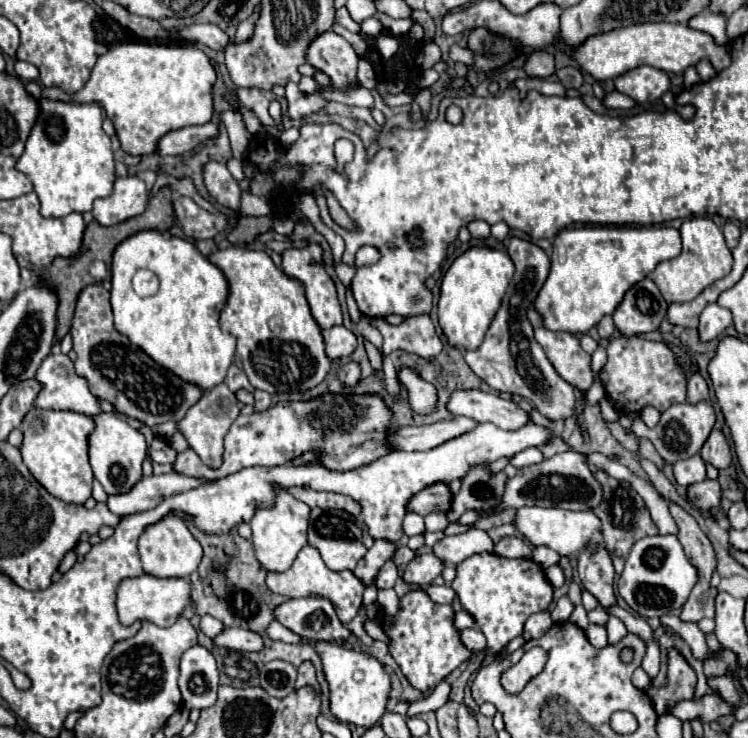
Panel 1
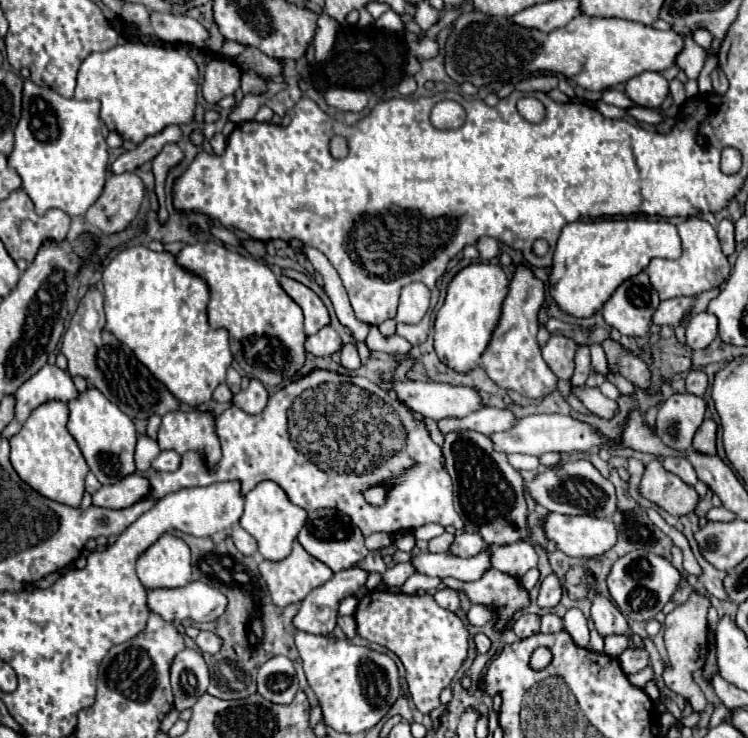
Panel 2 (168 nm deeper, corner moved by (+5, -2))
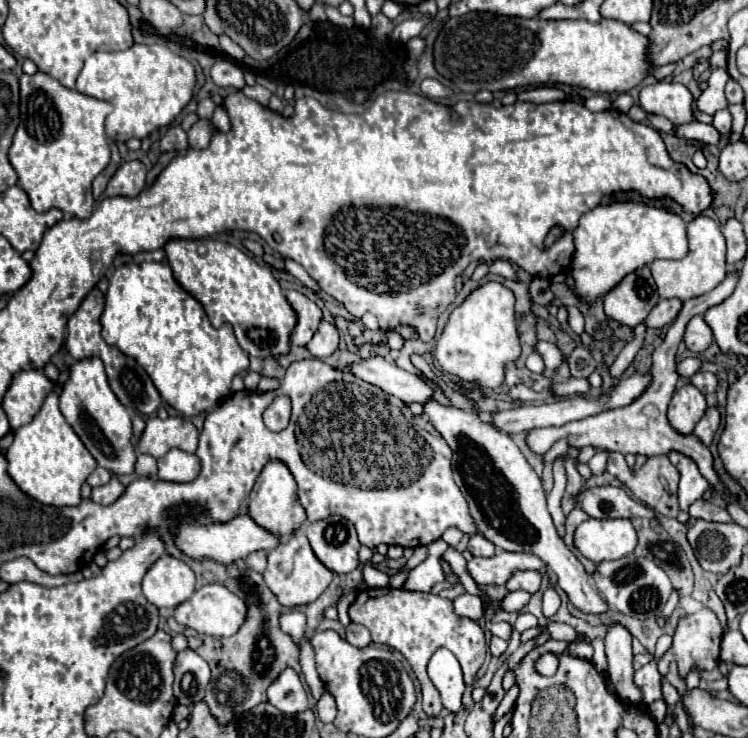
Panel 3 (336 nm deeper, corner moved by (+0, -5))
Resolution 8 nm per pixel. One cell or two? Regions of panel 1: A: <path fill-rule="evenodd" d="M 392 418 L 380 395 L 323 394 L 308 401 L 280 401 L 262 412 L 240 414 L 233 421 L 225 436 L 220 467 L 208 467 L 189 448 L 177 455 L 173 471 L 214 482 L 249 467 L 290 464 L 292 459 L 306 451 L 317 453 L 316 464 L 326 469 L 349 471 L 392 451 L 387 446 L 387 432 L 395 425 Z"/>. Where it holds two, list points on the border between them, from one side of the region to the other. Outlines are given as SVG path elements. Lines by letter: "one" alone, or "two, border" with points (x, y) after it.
A: one

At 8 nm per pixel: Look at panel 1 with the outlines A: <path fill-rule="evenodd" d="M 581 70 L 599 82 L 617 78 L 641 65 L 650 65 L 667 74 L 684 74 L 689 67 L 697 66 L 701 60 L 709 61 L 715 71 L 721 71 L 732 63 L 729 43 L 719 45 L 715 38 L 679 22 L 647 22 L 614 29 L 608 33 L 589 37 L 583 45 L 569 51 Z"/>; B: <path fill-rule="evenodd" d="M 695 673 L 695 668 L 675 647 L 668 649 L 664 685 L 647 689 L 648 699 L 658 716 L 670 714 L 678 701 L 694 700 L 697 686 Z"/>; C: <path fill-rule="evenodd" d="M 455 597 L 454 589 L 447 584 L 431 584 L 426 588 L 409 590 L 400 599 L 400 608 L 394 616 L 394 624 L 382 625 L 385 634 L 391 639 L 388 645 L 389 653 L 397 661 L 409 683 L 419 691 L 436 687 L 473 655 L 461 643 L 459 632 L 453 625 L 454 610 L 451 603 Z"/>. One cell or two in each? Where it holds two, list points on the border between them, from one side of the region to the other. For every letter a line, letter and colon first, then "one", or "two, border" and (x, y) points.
A: one
B: one
C: two, border (424, 588), (424, 592), (433, 601), (450, 604)

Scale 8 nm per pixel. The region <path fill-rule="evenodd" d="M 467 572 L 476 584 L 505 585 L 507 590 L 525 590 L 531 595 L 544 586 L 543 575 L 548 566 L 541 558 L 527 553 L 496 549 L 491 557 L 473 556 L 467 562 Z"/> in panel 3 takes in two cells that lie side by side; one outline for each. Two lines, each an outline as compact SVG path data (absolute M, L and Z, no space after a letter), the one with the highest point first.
M496 549L491 557L473 556L467 562L467 572L476 584L505 585L511 573L517 570L537 570L541 575L547 573L548 566L541 558L527 553L514 553Z
M517 570L511 573L505 587L509 591L525 590L533 595L544 586L543 578L537 570Z

